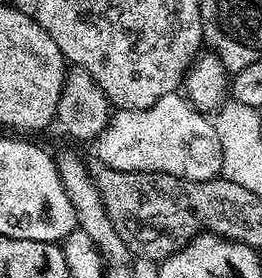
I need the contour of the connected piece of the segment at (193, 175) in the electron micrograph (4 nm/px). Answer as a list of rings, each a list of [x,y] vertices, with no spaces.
[[[178,91],[157,98],[153,106],[132,112],[116,111],[105,130],[94,141],[98,163],[113,170],[164,172],[193,182],[214,180],[222,173],[221,146],[214,123],[192,108],[186,95]]]

